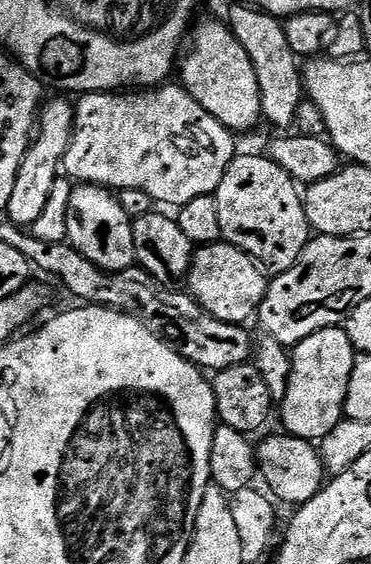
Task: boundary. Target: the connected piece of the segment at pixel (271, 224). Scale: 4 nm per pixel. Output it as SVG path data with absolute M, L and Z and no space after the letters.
M237 155L236 159L226 170L222 182L216 187L218 202L218 226L221 237L235 248L240 248L247 256L259 262L269 273L279 274L290 270L300 261L300 255L310 239L308 219L304 213L304 201L301 189L295 180L282 170L267 155L244 156Z

